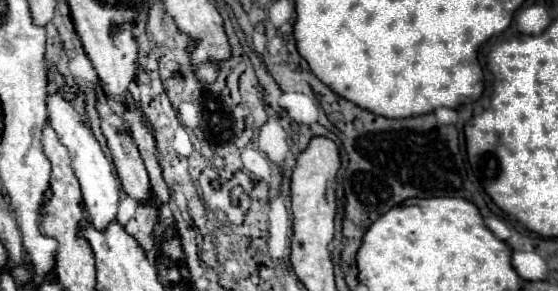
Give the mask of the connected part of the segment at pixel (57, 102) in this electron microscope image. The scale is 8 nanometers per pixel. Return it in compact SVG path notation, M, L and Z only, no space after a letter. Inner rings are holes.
M53 90L47 94L47 112L49 112L51 128L55 130L55 134L59 136L59 142L67 148L67 152L71 156L71 166L81 184L81 192L83 192L83 200L87 204L87 214L91 218L91 224L95 228L103 230L111 220L115 220L117 204L119 204L119 184L117 184L113 164L103 154L103 150L101 150L99 142L95 140L95 136L91 134L89 126L81 120L81 114L73 108L73 104L69 100L65 100L61 96L61 92Z

